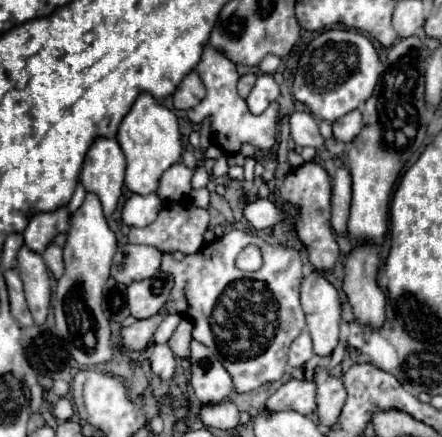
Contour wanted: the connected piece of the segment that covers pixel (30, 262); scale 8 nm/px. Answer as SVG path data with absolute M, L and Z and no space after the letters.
M22 245L18 251L16 269L24 281L24 293L26 293L26 301L32 311L34 323L42 325L50 311L50 277L42 261L42 255Z

